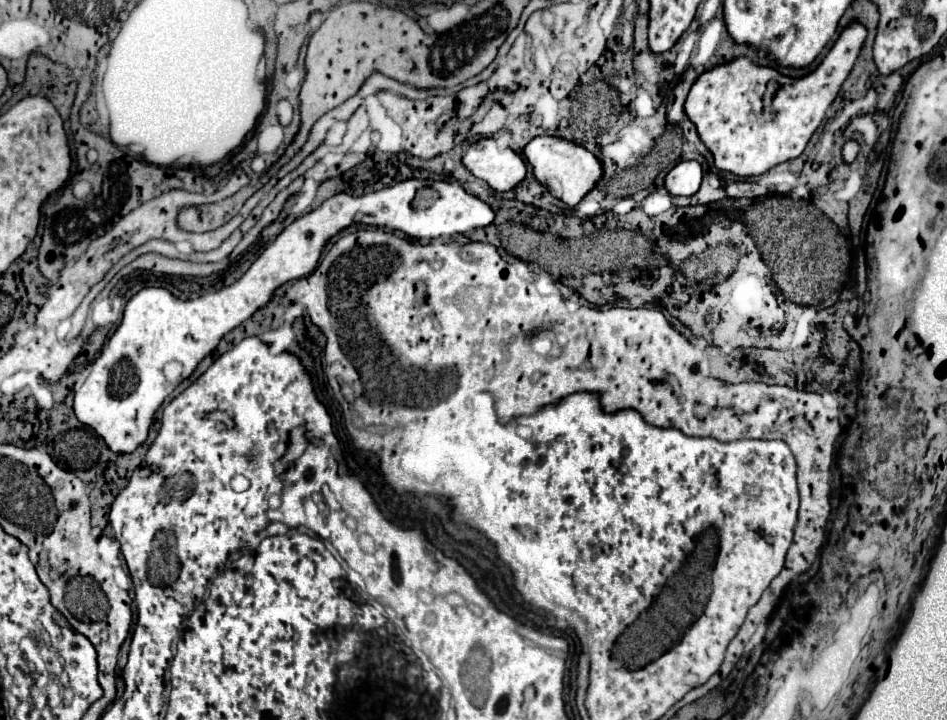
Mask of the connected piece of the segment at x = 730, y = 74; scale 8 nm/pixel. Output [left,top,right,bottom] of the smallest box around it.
[685,22,867,178]

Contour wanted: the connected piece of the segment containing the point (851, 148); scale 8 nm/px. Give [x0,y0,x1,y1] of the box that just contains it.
[841,140,859,164]

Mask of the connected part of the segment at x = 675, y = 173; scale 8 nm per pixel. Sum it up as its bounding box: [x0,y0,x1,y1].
[665,162,701,196]

